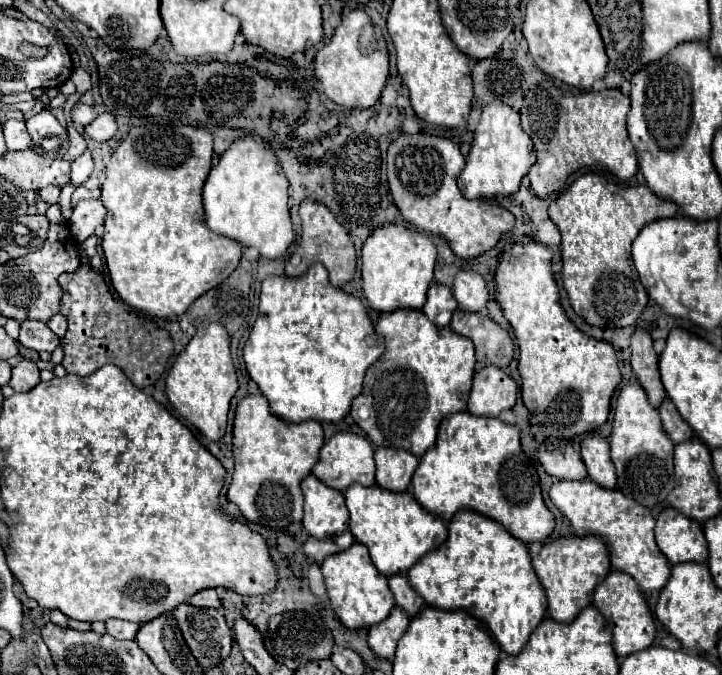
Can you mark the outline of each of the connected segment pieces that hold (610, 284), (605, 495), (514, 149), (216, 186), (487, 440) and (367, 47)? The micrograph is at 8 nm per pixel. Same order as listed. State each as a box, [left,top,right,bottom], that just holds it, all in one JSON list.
[[549,172,675,328],[549,478,671,592],[459,102,537,198],[203,136,295,258],[413,412,555,542],[315,10,389,108]]

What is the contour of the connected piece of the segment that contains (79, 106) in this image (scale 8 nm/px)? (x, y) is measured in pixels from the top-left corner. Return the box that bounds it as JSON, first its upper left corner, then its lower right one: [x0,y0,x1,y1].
[71,102,97,126]

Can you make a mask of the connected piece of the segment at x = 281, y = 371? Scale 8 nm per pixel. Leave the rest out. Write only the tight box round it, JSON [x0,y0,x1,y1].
[243,262,383,422]

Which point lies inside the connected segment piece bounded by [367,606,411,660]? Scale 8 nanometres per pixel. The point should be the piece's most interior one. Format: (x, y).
(383, 637)

